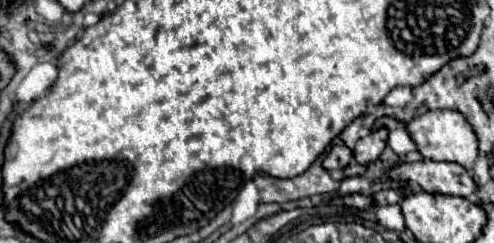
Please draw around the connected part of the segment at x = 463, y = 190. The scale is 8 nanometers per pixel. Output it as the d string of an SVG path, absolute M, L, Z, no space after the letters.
M422 160L412 164L400 164L390 170L390 176L394 180L414 180L420 184L422 190L438 192L438 194L468 198L478 190L476 182L466 172L466 168L454 162Z

